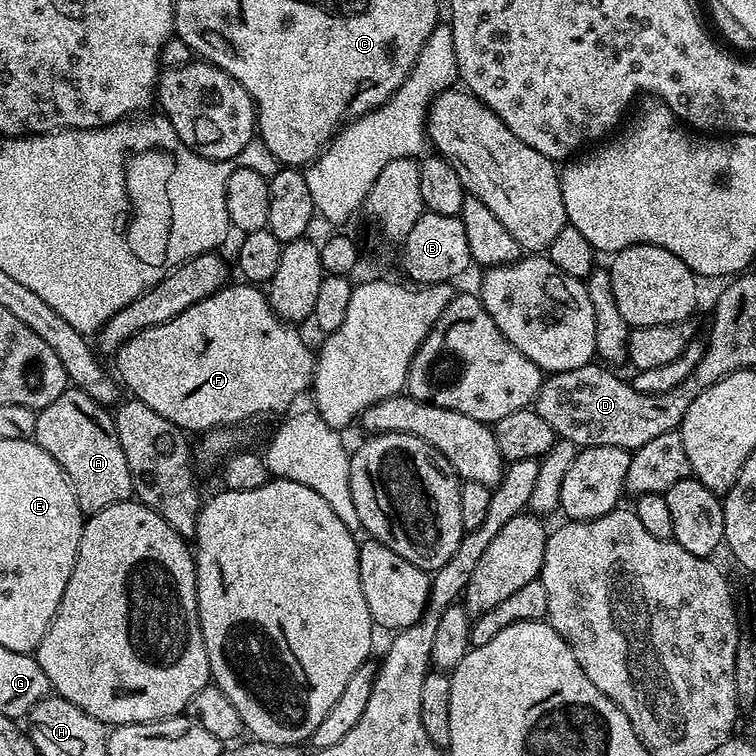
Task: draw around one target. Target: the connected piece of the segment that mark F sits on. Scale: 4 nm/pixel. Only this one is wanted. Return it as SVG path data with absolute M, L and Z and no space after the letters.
M229 283L202 302L182 310L182 314L134 334L115 354L114 372L119 383L125 389L128 387L135 399L150 406L154 414L162 414L162 418L185 433L228 430L236 426L232 424L244 424L255 416L279 417L293 407L291 404L303 392L305 395L309 391L316 372L316 352L304 341L303 334L296 329L299 327L276 315L259 287L239 283Z

